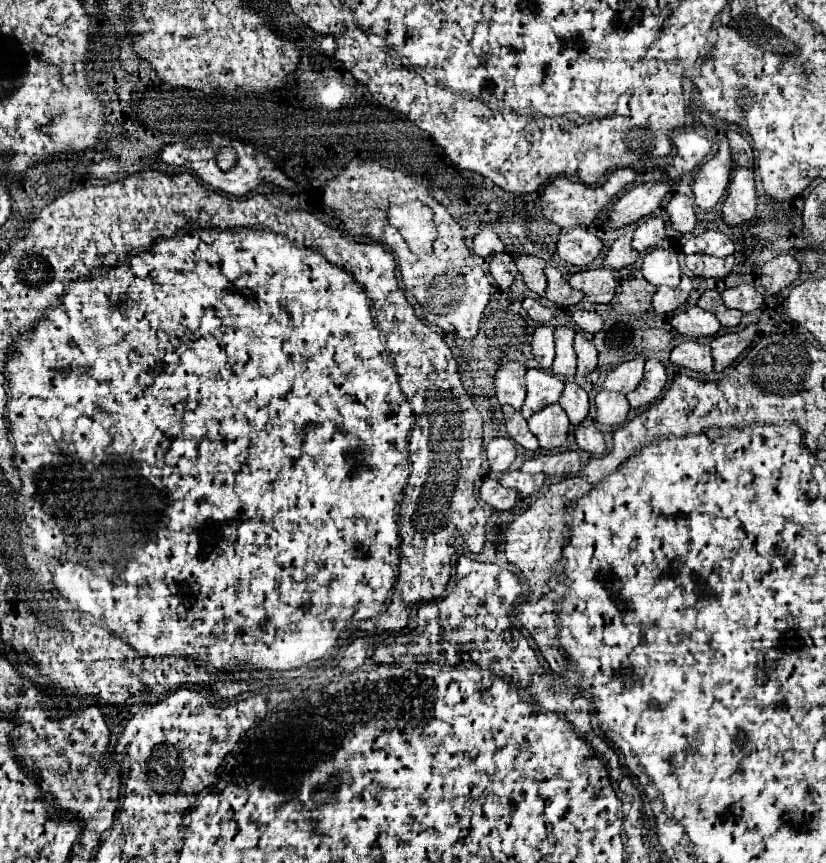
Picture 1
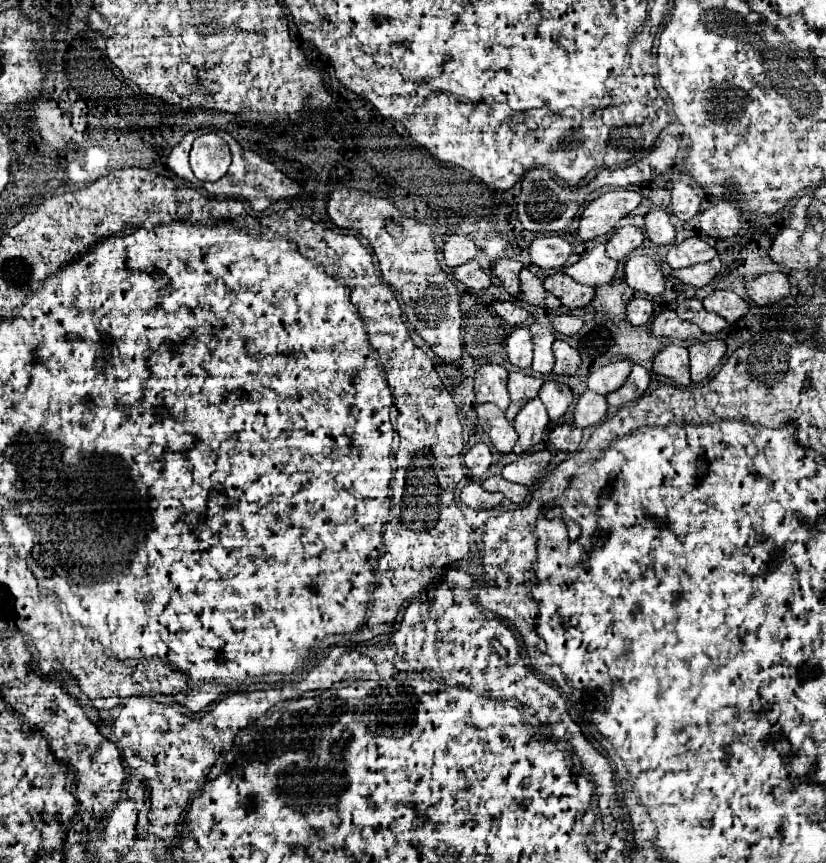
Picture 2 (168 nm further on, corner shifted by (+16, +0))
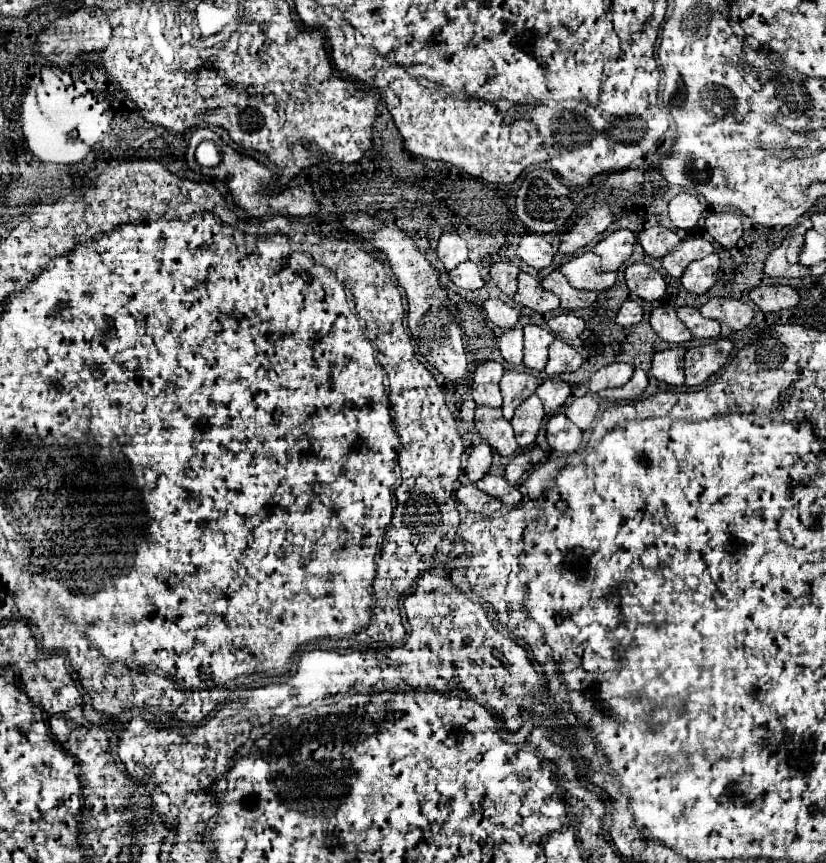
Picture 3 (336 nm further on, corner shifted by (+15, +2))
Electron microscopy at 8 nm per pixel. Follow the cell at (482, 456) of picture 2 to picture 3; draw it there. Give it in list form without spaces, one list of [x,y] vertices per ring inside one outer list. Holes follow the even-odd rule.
[[[483,441],[479,443],[471,453],[469,453],[469,459],[467,459],[467,477],[471,479],[471,483],[477,483],[479,479],[483,479],[489,471],[489,465],[491,465],[491,447]]]

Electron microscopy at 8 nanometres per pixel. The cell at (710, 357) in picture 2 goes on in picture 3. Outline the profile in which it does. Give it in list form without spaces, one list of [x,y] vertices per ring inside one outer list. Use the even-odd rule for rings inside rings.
[[[717,339],[709,345],[691,347],[685,353],[685,385],[695,387],[705,383],[727,363],[731,347],[729,339]]]

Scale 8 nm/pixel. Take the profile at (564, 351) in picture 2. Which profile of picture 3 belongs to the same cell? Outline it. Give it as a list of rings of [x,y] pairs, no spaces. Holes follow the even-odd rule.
[[[555,339],[549,345],[549,363],[545,367],[545,373],[549,375],[561,375],[561,373],[571,373],[577,371],[583,363],[583,357],[565,341]]]

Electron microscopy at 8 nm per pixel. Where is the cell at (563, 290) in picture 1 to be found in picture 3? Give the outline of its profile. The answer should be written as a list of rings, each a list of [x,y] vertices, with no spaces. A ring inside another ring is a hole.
[[[519,273],[517,279],[519,279],[519,289],[513,295],[515,303],[539,313],[549,313],[559,309],[559,299],[553,293],[545,291],[535,277],[531,277],[529,273]]]

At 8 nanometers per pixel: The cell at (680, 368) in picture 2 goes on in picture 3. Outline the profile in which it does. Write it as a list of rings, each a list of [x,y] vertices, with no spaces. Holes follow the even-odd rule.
[[[683,347],[665,349],[665,351],[655,353],[655,357],[653,357],[653,367],[651,367],[653,377],[655,377],[657,381],[665,381],[667,385],[681,387],[681,385],[685,383],[683,355],[685,355],[685,349],[683,349]]]

